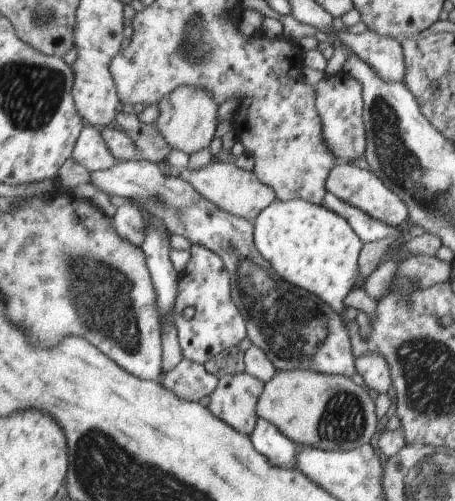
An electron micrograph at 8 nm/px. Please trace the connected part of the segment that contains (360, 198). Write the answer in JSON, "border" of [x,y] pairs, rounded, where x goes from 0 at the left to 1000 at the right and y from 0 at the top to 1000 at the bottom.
{"border":[[[741,325],[727,335],[714,373],[732,391],[793,417],[815,435],[844,443],[857,453],[884,453],[895,445],[899,429],[892,405],[866,381],[859,381],[822,343],[787,337],[767,327]]]}

